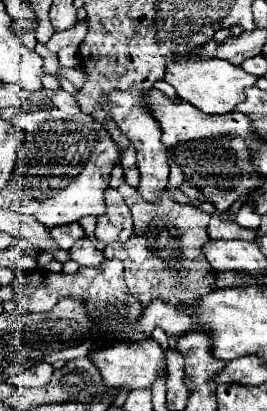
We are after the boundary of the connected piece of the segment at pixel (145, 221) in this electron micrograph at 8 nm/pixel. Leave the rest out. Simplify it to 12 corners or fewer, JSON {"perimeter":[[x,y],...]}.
{"perimeter":[[126,198],[134,234],[108,244],[128,290],[192,308],[218,290],[210,214]]}

